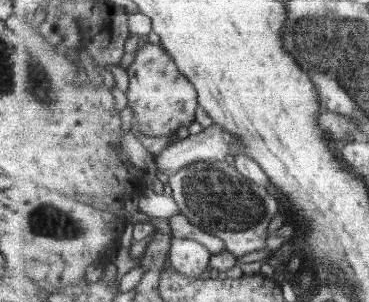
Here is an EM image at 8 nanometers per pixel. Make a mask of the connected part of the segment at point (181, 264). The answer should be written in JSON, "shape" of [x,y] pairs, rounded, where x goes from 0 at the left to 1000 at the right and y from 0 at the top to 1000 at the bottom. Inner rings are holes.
{"shape":[[[472,785],[461,831],[461,877],[515,917],[547,917],[569,887],[575,838],[539,798]]]}

